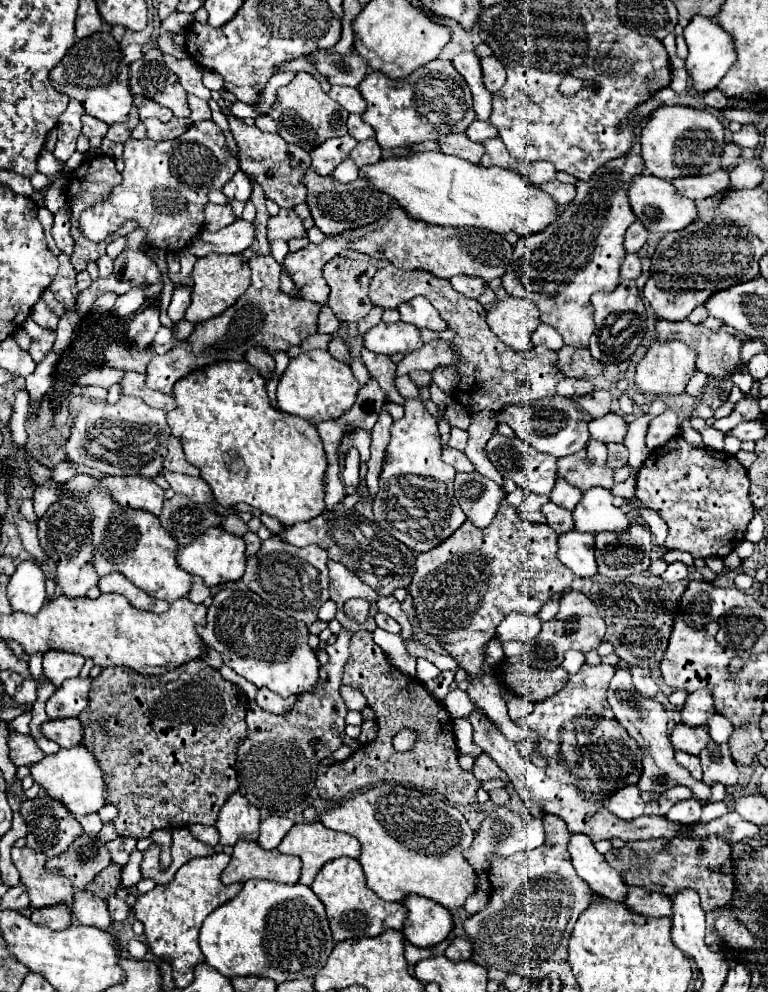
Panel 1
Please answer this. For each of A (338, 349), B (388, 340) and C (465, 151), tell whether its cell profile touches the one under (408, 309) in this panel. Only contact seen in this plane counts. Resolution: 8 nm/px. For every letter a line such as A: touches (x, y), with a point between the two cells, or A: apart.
A: apart
B: touches (410, 323)
C: apart

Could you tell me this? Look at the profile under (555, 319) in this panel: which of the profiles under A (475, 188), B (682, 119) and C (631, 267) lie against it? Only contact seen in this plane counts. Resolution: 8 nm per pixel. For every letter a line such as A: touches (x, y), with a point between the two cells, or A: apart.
A: touches (540, 231)
B: touches (643, 161)
C: touches (621, 266)

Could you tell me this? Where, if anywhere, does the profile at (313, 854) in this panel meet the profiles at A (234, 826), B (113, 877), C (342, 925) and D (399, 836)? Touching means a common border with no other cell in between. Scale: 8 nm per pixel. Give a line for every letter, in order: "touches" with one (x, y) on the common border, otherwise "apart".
A: apart
B: apart
C: touches (328, 861)
D: touches (342, 832)

